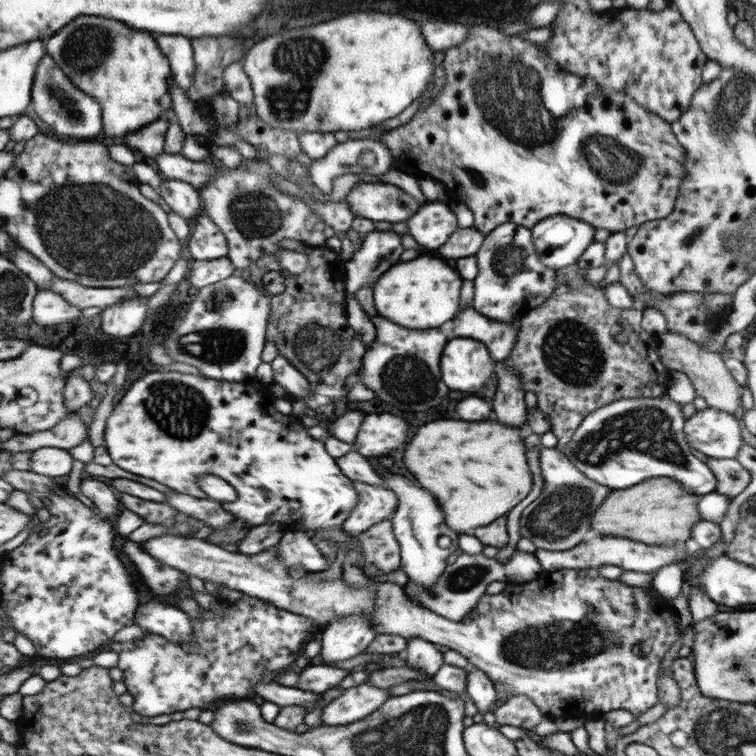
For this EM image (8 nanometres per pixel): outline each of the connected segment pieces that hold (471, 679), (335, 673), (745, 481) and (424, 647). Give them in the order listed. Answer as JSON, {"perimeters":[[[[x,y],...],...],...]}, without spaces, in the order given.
{"perimeters":[[[[470,666],[467,673],[467,688],[465,690],[472,699],[481,715],[490,712],[498,700],[497,687],[493,679],[475,666]]],[[[317,661],[311,662],[300,671],[299,687],[308,692],[322,694],[326,690],[336,687],[351,672],[333,665],[320,664]]],[[[706,458],[707,466],[716,477],[718,488],[716,493],[734,498],[750,484],[750,473],[735,459]]],[[[407,638],[407,648],[403,652],[407,666],[424,672],[431,677],[444,664],[443,653],[435,644],[422,638]]]]}

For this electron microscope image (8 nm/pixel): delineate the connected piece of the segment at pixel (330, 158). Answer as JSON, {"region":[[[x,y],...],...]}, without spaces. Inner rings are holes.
{"region":[[[342,138],[336,146],[324,157],[313,161],[309,166],[309,178],[324,194],[332,189],[332,180],[342,174],[386,174],[393,167],[393,156],[389,148],[380,142],[371,139]]]}

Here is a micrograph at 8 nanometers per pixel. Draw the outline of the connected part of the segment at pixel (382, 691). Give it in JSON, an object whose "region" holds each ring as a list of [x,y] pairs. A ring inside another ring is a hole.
{"region":[[[368,681],[358,686],[344,689],[343,693],[324,706],[322,710],[322,725],[338,726],[362,721],[381,709],[392,696],[388,695],[387,688],[378,688],[369,685]]]}

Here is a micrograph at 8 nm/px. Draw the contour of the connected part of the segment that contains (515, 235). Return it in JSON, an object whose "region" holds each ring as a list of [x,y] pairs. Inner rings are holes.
{"region":[[[505,222],[493,233],[485,235],[475,257],[478,272],[473,280],[472,308],[492,320],[520,320],[529,310],[551,298],[557,287],[557,272],[540,262],[531,230],[514,222]]]}

